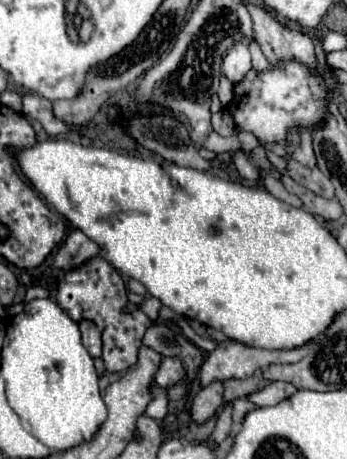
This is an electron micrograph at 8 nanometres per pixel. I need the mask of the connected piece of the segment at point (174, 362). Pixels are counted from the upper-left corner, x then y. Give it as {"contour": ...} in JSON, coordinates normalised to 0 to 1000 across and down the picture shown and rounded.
{"contour":[[[476,778],[452,804],[452,817],[447,817],[447,834],[476,847],[487,839],[499,839],[504,830],[527,826],[533,821],[533,800],[522,791],[522,782],[510,778]]]}

